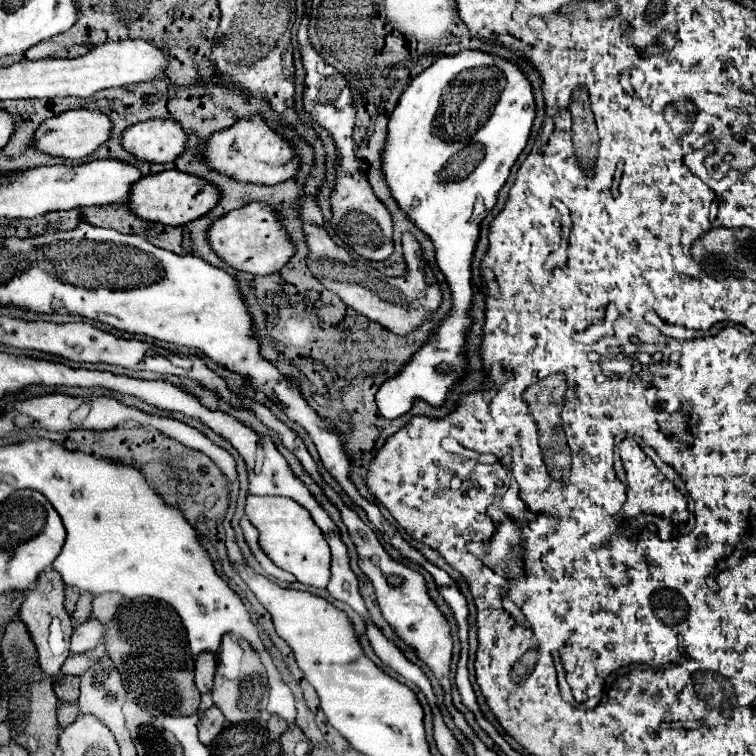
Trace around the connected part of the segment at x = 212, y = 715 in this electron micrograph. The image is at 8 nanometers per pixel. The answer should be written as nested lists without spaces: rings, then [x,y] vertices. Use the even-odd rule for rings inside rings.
[[[210,706],[208,710],[204,710],[200,714],[200,720],[198,720],[198,732],[200,732],[200,740],[202,744],[210,744],[224,728],[224,716],[220,712],[218,706]]]

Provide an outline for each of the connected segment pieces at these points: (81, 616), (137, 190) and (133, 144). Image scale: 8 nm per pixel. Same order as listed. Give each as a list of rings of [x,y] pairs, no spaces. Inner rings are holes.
[[[84,592],[84,594],[80,596],[80,600],[78,600],[78,604],[76,604],[76,612],[72,614],[72,618],[74,618],[78,624],[92,614],[92,600],[94,600],[94,598],[90,596],[90,592]]]
[[[168,170],[168,172],[144,176],[142,180],[138,180],[132,186],[128,204],[130,204],[132,212],[144,220],[162,222],[168,226],[182,226],[182,224],[202,218],[206,212],[210,212],[220,196],[222,196],[220,188],[210,184],[208,180],[202,180],[194,174]]]
[[[150,118],[124,130],[122,146],[146,162],[172,162],[184,154],[188,136],[176,120]]]

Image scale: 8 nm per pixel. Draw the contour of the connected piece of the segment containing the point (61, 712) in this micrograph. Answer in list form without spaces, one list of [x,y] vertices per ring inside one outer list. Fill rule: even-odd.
[[[62,702],[58,706],[58,724],[60,724],[60,728],[66,728],[70,722],[74,722],[78,714],[80,714],[80,708],[76,704]]]

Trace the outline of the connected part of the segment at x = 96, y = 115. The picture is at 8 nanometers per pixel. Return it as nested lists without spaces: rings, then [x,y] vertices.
[[[68,110],[60,116],[54,116],[46,122],[40,124],[36,130],[36,148],[50,154],[50,156],[60,156],[60,158],[70,158],[70,160],[80,160],[88,154],[92,154],[102,142],[106,142],[112,134],[112,120],[98,110]]]

